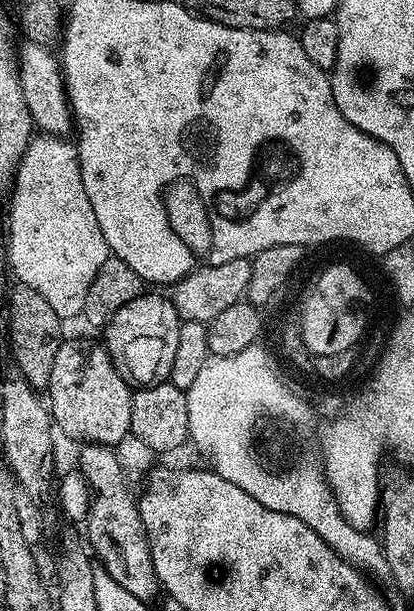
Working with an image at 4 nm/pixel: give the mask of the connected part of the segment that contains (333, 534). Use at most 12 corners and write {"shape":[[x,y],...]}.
{"shape":[[261,350],[210,357],[185,392],[219,477],[299,517],[362,572],[304,403]]}

